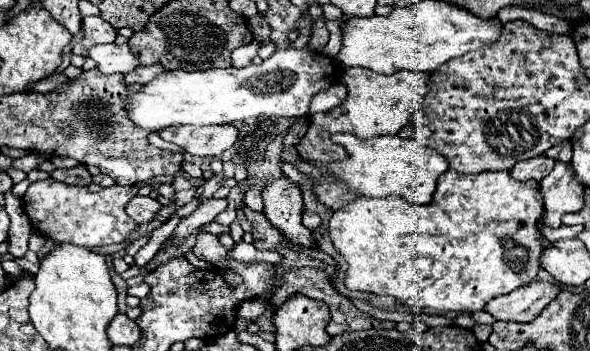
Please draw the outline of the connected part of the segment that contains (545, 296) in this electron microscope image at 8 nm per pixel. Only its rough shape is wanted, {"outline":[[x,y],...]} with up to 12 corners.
{"outline":[[532,281],[492,299],[496,321],[528,323],[566,285]]}

